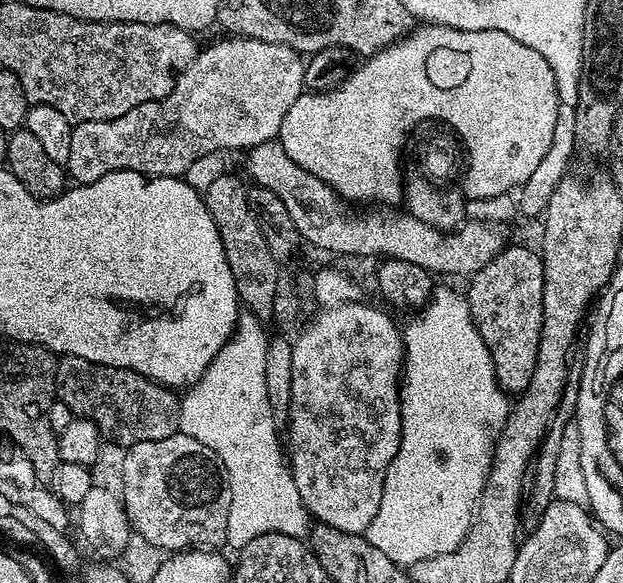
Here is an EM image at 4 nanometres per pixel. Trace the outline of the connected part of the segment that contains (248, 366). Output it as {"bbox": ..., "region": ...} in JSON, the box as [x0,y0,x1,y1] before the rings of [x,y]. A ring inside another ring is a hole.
{"bbox":[179,313,299,549],"region":[[[249,313],[239,314],[238,323],[230,340],[216,353],[212,365],[204,369],[200,381],[189,388],[181,396],[179,432],[196,441],[200,445],[208,445],[212,453],[222,463],[226,473],[226,483],[230,486],[230,508],[228,509],[228,533],[225,546],[241,549],[248,541],[260,537],[264,533],[284,533],[298,535],[298,519],[294,515],[286,515],[286,511],[299,510],[298,490],[294,487],[294,475],[290,472],[287,456],[284,454],[284,443],[280,438],[279,424],[274,421],[272,405],[268,405],[268,392],[264,385],[264,361],[268,334],[263,320]]]}

